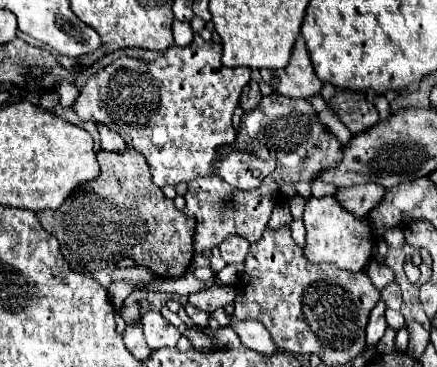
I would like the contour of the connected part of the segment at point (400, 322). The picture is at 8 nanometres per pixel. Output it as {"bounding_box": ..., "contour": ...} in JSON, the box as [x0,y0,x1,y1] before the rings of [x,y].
{"bounding_box":[385,309,405,331],"contour":[[[387,309],[387,311],[385,311],[385,319],[387,319],[387,325],[389,325],[389,327],[393,327],[395,331],[397,331],[399,327],[403,327],[403,325],[405,325],[403,315],[401,315],[399,311],[395,311],[395,309]]]}

